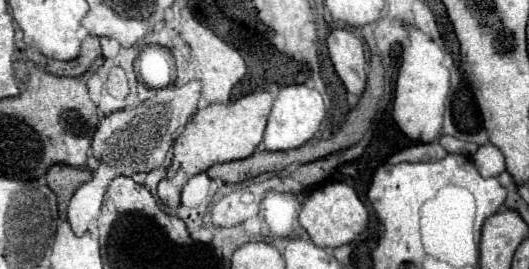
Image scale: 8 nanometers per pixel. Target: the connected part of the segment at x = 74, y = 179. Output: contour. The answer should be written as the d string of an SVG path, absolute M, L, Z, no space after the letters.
M56 164L48 170L46 184L58 198L60 218L66 216L66 208L68 208L68 202L74 196L74 192L88 180L92 180L92 172L86 168L72 168L66 164Z

